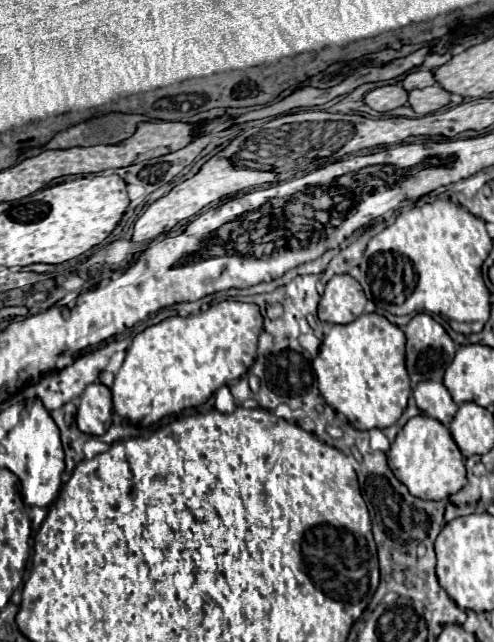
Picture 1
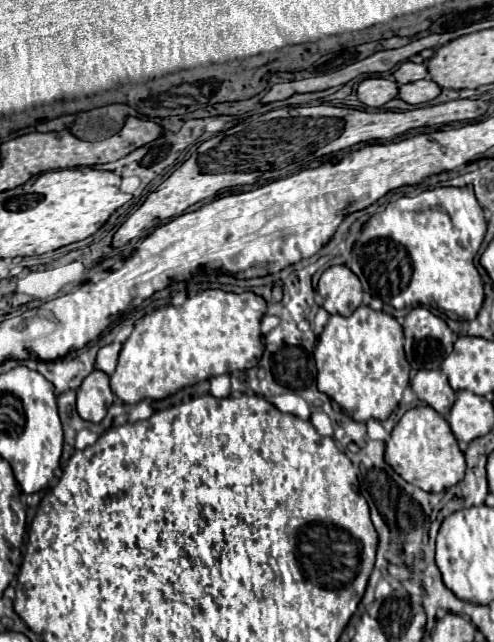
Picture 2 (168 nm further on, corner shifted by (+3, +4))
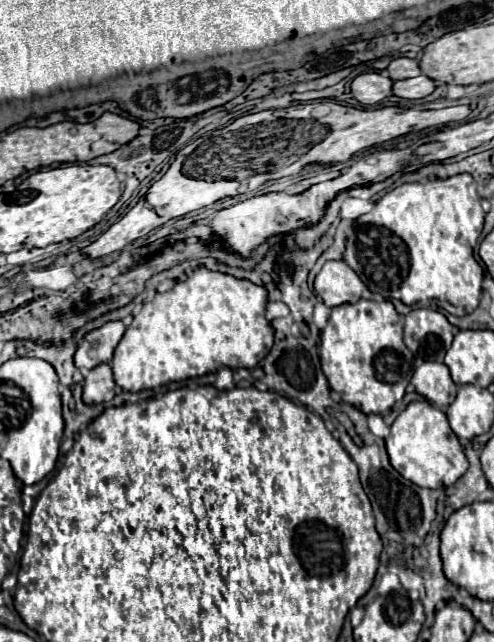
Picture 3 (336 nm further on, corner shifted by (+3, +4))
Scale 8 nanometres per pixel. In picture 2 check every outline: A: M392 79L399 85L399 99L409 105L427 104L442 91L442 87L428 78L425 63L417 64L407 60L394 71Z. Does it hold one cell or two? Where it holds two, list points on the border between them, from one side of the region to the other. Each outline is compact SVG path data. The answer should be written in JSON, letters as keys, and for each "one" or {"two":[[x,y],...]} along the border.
{"A":{"two":[[427,78],[413,81],[399,85]]}}

